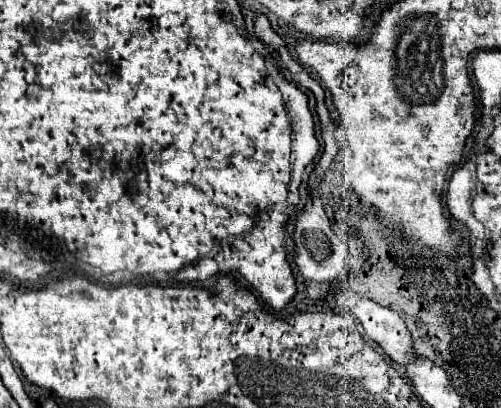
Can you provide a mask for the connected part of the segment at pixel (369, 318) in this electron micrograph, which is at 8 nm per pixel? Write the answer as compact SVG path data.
M338 291L334 295L334 301L360 319L366 335L378 343L378 347L394 363L406 365L412 359L412 337L406 329L406 323L396 311L382 307L354 291Z

